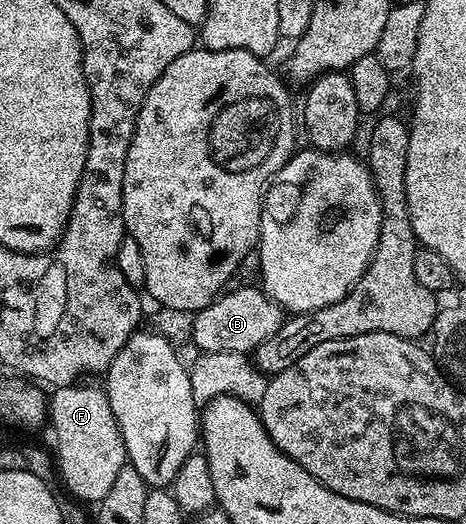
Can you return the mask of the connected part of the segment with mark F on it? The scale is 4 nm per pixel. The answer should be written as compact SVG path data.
M72 384L70 386L61 386L54 391L55 395L49 398L49 426L55 429L55 450L57 455L57 470L63 474L63 482L79 498L91 504L97 504L109 492L109 487L113 485L113 479L117 472L128 465L127 449L123 443L123 437L119 431L117 420L113 416L113 408L109 408L106 389L99 388L94 390L91 386L84 384Z

